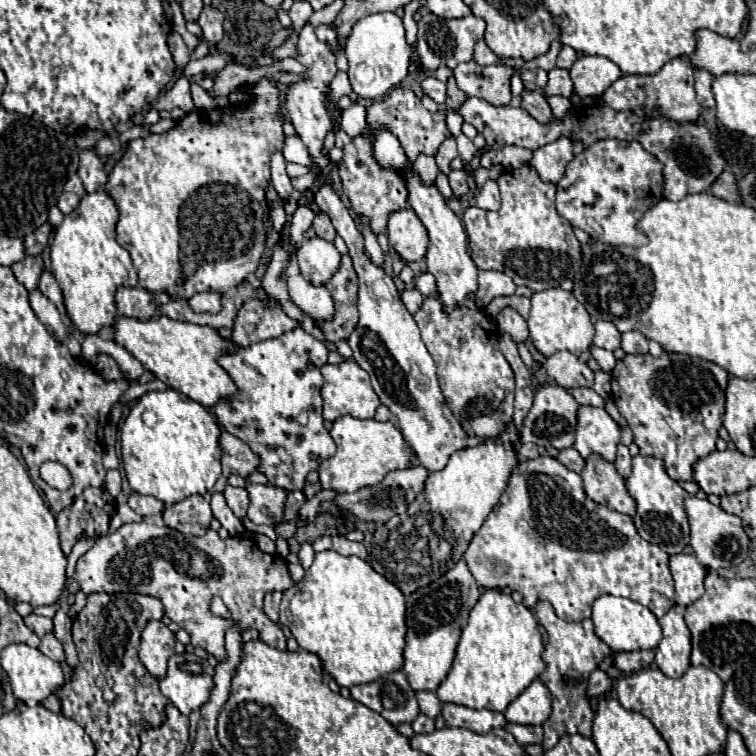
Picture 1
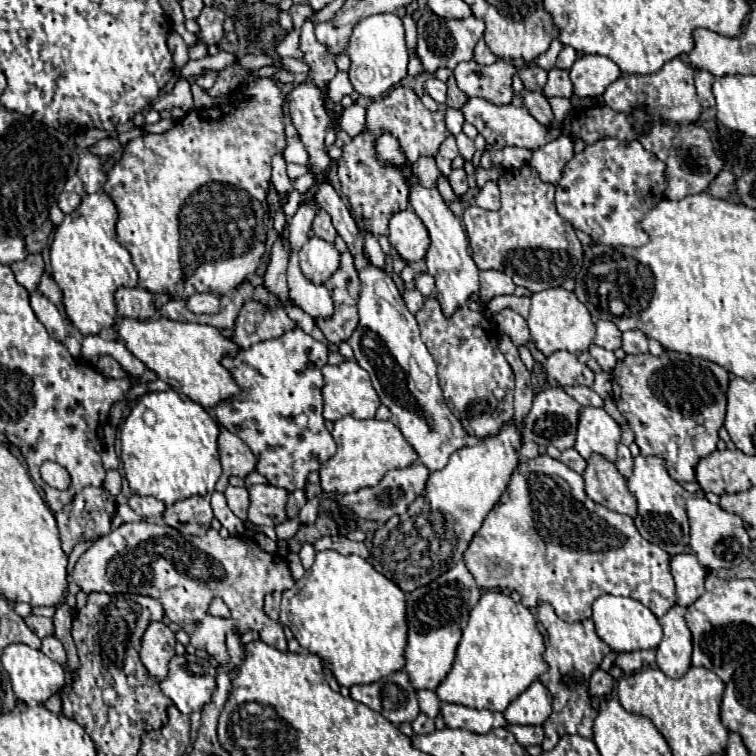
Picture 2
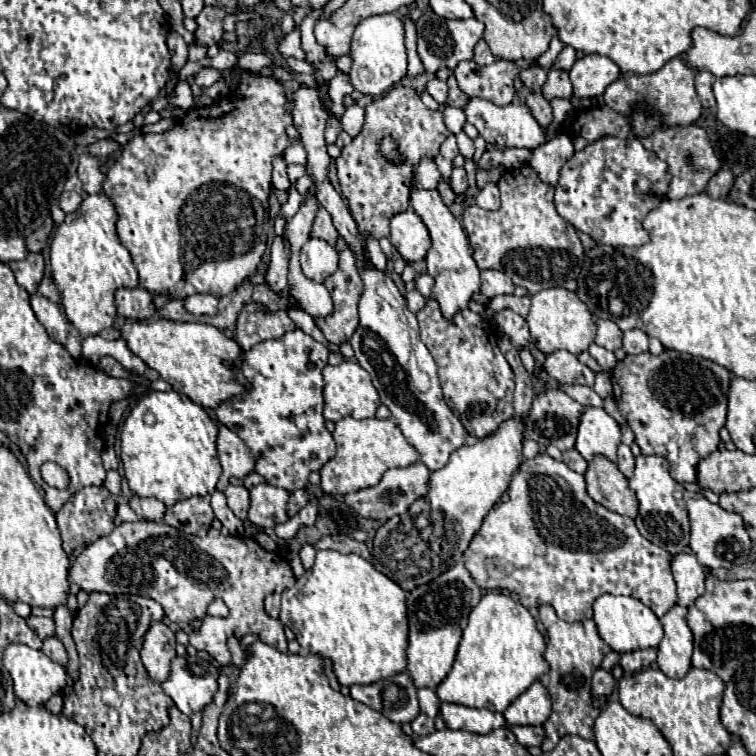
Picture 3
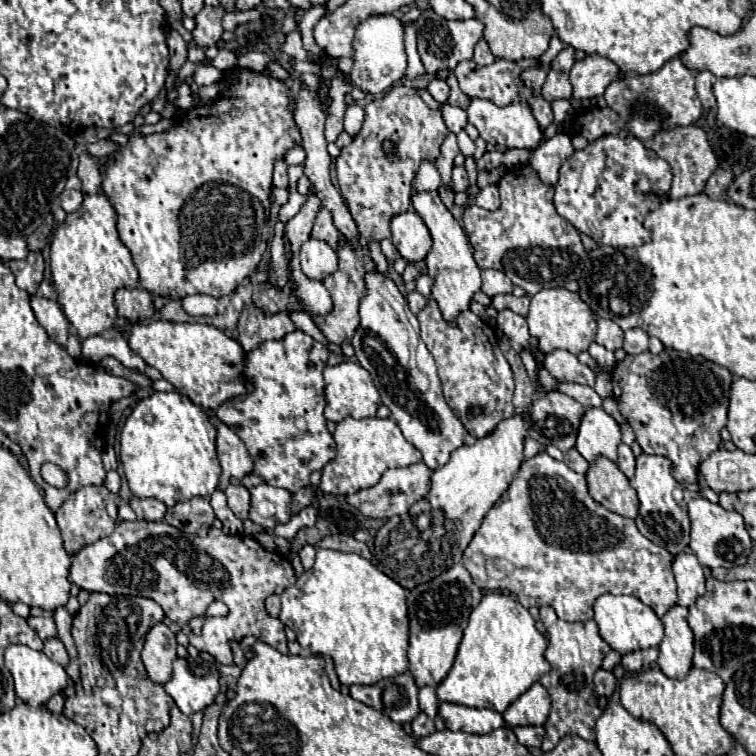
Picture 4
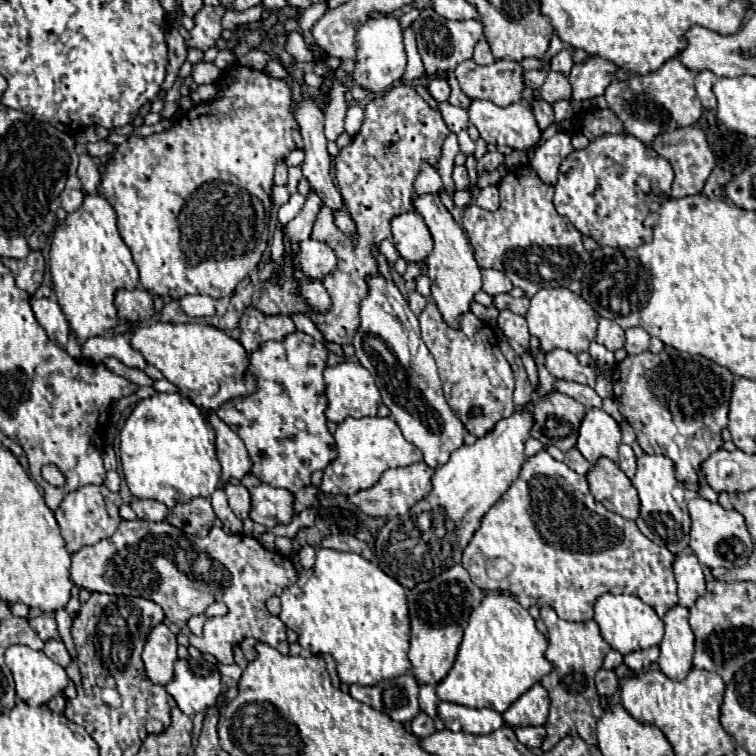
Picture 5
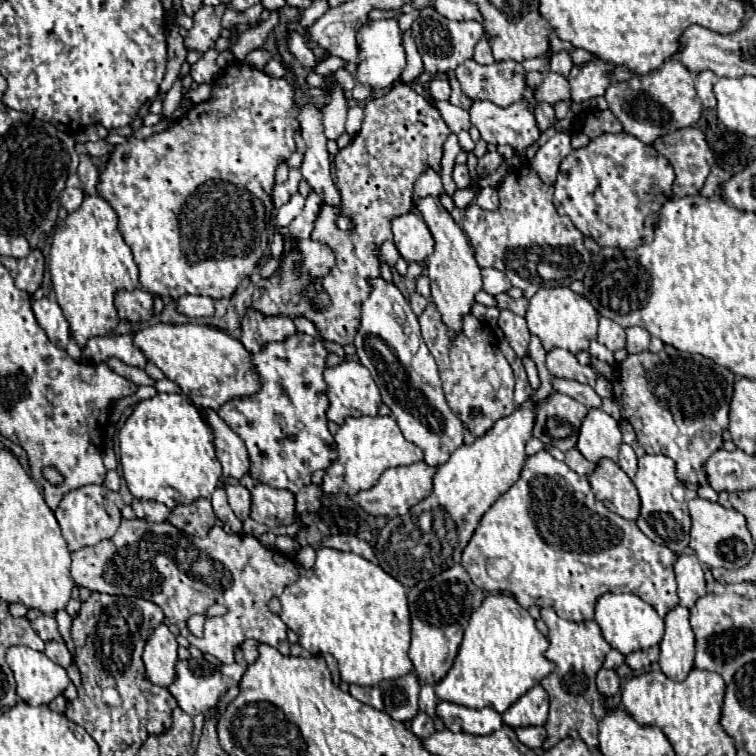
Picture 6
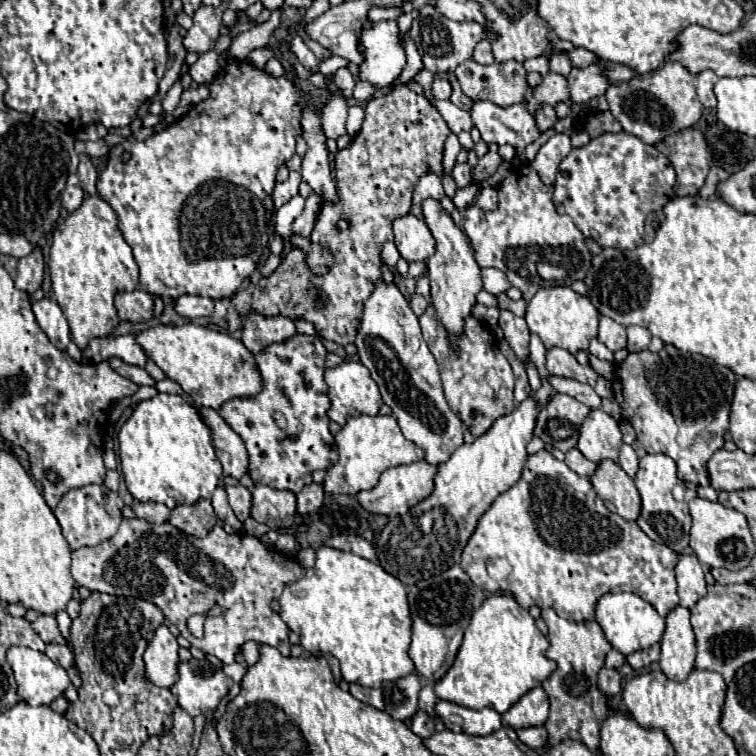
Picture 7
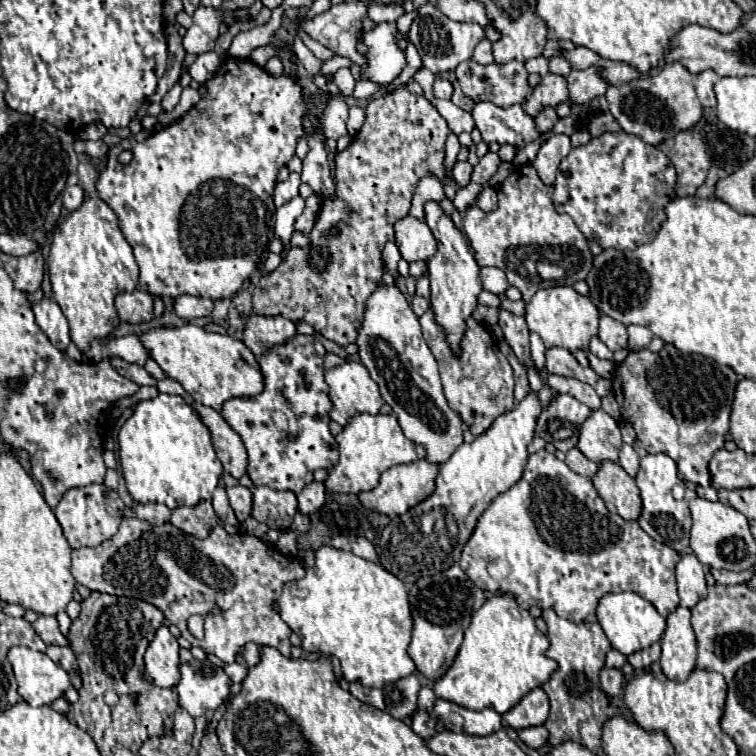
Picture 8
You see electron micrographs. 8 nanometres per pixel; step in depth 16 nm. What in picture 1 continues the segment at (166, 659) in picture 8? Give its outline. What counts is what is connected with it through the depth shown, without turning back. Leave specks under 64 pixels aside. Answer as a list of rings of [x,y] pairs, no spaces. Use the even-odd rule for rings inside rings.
[[[150,620],[142,630],[138,658],[154,678],[164,676],[168,656],[174,654],[174,634],[160,620]]]

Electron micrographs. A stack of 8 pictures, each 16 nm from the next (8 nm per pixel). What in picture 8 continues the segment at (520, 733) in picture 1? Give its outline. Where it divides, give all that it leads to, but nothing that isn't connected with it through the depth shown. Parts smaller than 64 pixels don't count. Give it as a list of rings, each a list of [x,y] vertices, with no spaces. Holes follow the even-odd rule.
[[[532,726],[532,728],[522,728],[518,730],[520,740],[530,746],[530,748],[540,748],[548,740],[548,730],[544,726]]]

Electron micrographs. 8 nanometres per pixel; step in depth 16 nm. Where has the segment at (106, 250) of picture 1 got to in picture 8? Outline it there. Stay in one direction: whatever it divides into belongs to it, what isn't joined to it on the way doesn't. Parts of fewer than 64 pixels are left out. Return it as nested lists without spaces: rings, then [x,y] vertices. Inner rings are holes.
[[[84,198],[82,206],[56,228],[48,256],[48,272],[52,296],[70,322],[72,342],[84,352],[90,348],[90,340],[110,336],[120,322],[114,308],[114,296],[136,290],[138,264],[130,244],[118,228],[114,210],[102,198]]]

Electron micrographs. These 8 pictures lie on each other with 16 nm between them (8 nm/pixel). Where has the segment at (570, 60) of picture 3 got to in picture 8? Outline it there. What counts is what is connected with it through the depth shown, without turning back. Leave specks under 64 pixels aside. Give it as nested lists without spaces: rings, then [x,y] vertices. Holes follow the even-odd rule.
[[[554,56],[554,58],[550,60],[550,72],[560,74],[560,76],[568,76],[570,70],[572,70],[572,68],[570,68],[570,64],[568,64],[568,60],[566,60],[564,56]]]

